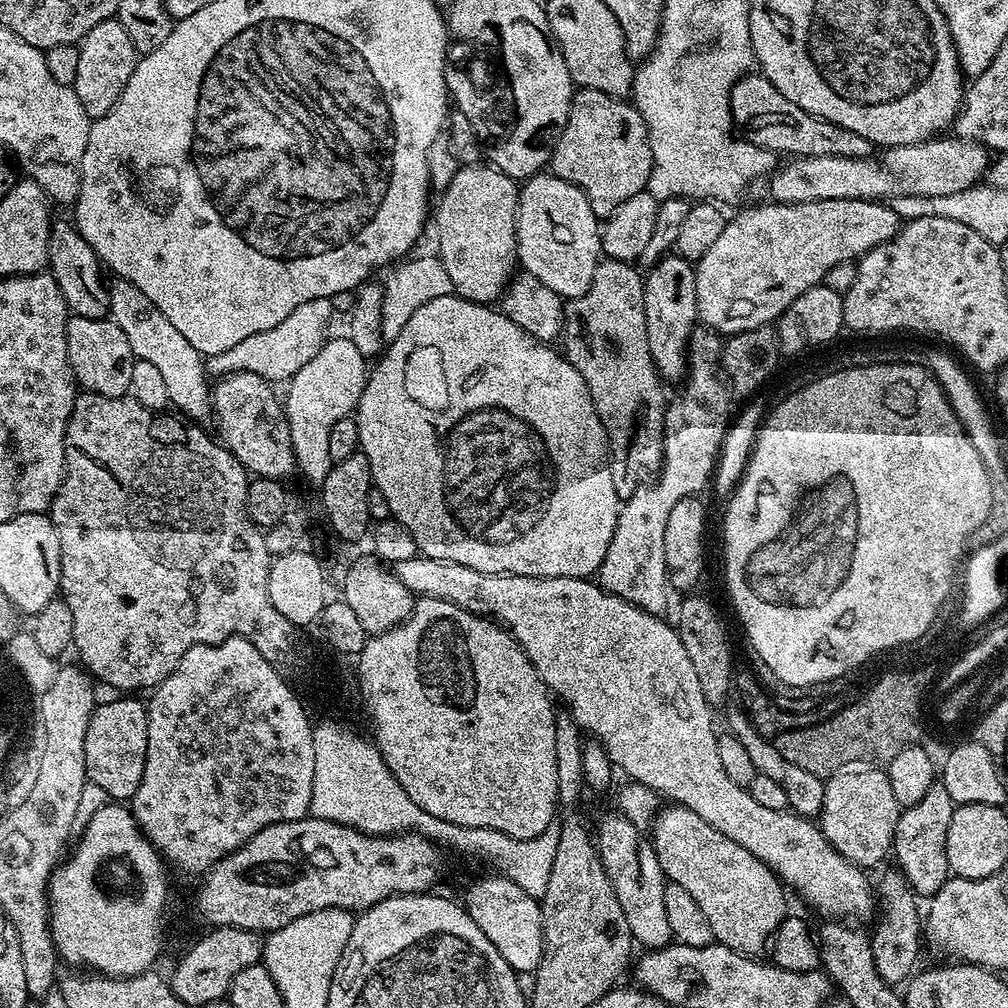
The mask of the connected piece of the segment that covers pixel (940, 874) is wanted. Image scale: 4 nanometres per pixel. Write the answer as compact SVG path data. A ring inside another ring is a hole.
M937 782L930 786L930 790L926 790L926 795L920 801L900 813L898 826L894 830L891 855L894 860L896 856L895 867L917 897L930 898L942 890L942 886L950 879L946 858L946 830L950 826L950 818L954 818L956 807L950 794L946 794L946 786Z

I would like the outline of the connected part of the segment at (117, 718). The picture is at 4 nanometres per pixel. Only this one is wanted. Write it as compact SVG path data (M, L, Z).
M121 698L105 705L97 705L92 711L90 726L86 726L86 774L91 783L102 786L113 801L128 802L142 782L142 770L146 766L146 742L148 741L148 710L145 701Z

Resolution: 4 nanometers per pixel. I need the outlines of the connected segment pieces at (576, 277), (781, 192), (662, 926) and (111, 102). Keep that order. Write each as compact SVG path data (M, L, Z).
M548 170L529 176L519 185L516 202L516 255L519 267L534 274L534 278L541 282L546 282L546 286L550 286L550 290L562 298L581 296L590 290L594 270L602 259L601 231L601 221L594 210L590 210L590 202L578 186L553 176Z
M933 138L921 144L884 148L880 160L801 156L781 163L767 177L768 192L778 204L814 200L875 200L893 196L941 196L974 188L985 179L990 163L989 149L972 140Z
M619 814L602 817L600 825L594 828L594 839L600 850L604 873L612 879L614 894L618 894L622 914L626 914L633 941L639 947L641 944L644 950L664 948L673 943L670 918L666 915L666 877L651 839Z
M113 18L98 22L94 30L90 30L78 45L78 78L74 78L71 88L78 94L78 102L82 102L82 110L92 120L102 118L118 102L122 90L126 90L126 82L130 82L130 74L134 74L138 53L134 42L130 42L130 34L122 30L120 21Z

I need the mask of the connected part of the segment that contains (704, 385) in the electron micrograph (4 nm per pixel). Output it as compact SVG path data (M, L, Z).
M697 326L688 339L688 370L680 396L667 401L664 409L664 463L654 479L620 505L618 526L610 550L602 558L598 583L610 594L663 617L668 608L670 573L666 562L666 521L682 498L700 496L713 479L724 435L730 425L728 411L733 397L721 371L721 333Z

